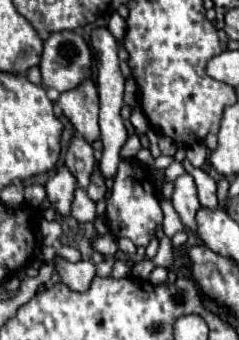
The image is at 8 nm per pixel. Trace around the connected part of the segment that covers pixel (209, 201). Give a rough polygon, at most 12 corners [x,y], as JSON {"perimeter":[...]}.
{"perimeter":[[202,169],[190,171],[200,205],[214,209],[216,181]]}

